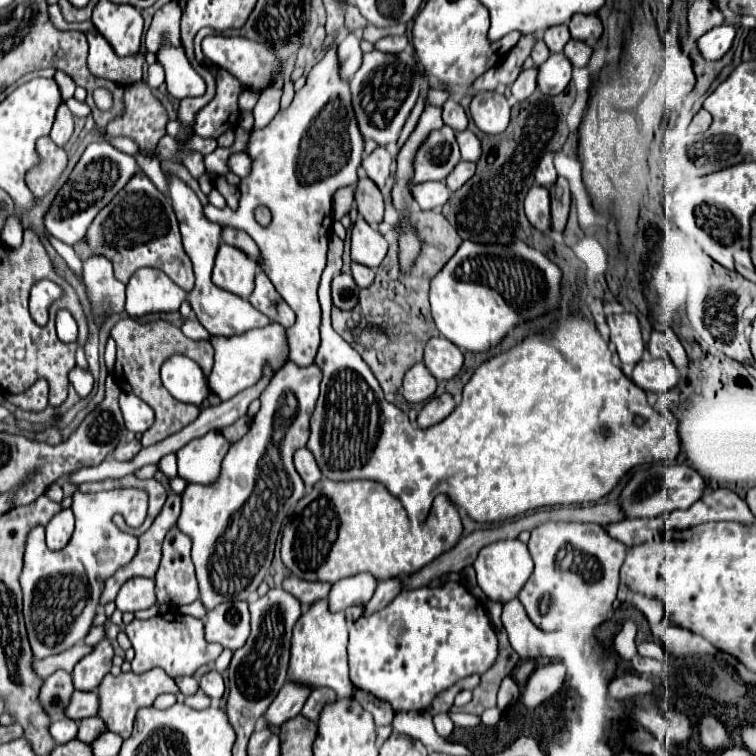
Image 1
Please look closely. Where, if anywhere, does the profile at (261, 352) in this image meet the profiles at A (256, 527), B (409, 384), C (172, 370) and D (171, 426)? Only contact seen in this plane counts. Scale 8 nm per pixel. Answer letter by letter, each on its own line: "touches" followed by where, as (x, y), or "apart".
A: touches (281, 367)
B: apart
C: touches (208, 384)
D: touches (213, 356)

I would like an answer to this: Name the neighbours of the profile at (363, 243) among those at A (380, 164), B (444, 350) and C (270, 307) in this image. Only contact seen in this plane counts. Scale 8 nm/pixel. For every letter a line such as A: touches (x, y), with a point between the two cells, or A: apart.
A: apart
B: apart
C: apart

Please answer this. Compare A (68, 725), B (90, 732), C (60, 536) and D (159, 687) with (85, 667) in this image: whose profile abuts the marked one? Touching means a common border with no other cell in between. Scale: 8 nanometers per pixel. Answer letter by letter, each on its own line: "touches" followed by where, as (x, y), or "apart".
A: apart
B: apart
C: apart
D: touches (102, 681)

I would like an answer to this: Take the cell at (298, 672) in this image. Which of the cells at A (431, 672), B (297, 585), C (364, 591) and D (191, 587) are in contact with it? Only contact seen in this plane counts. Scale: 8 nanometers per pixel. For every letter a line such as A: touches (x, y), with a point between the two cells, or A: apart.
A: touches (347, 659)
B: touches (317, 600)
C: touches (332, 611)
D: apart

